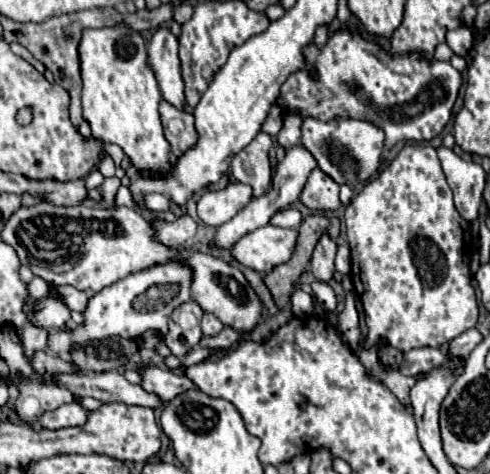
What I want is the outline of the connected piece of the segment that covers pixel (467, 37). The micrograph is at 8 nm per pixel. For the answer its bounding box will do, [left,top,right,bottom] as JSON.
[447,23,473,57]

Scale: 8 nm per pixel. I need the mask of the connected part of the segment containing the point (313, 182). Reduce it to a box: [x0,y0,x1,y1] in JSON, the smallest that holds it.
[301,169,341,211]

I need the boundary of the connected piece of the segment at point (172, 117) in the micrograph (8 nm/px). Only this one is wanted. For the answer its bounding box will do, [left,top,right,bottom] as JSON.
[159,99,199,157]

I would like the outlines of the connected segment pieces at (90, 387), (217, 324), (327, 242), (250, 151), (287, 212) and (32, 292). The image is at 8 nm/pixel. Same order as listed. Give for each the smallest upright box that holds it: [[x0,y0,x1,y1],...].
[[51,373,163,409],[201,313,225,337],[311,233,337,281],[231,133,273,197],[269,209,303,229],[29,277,49,301]]

